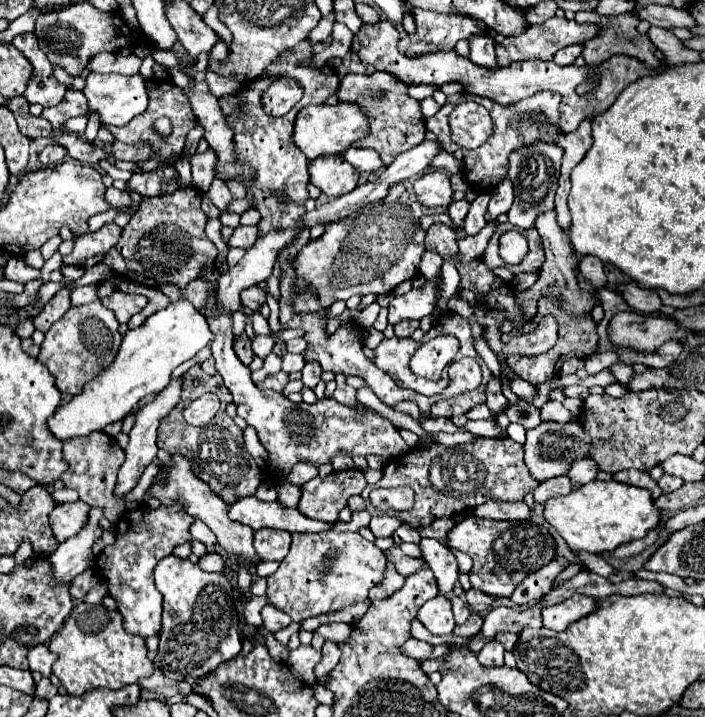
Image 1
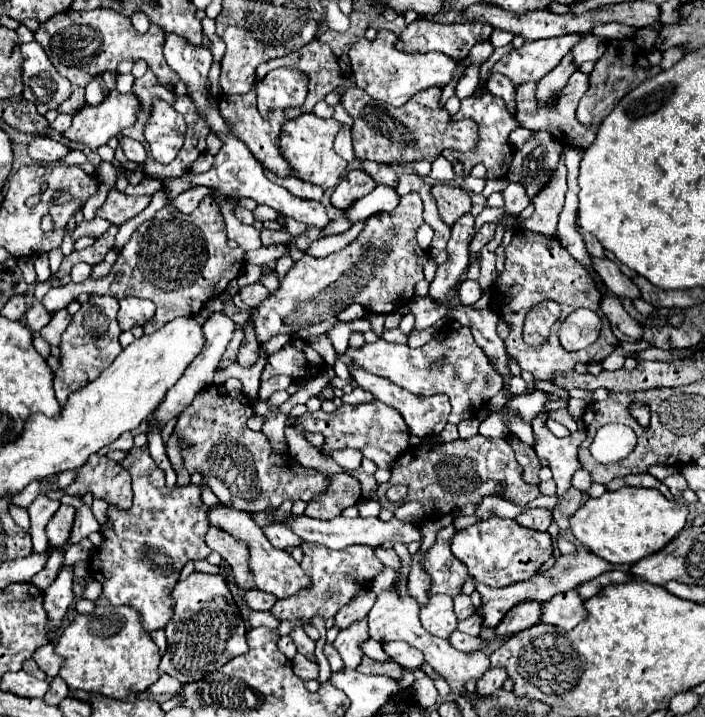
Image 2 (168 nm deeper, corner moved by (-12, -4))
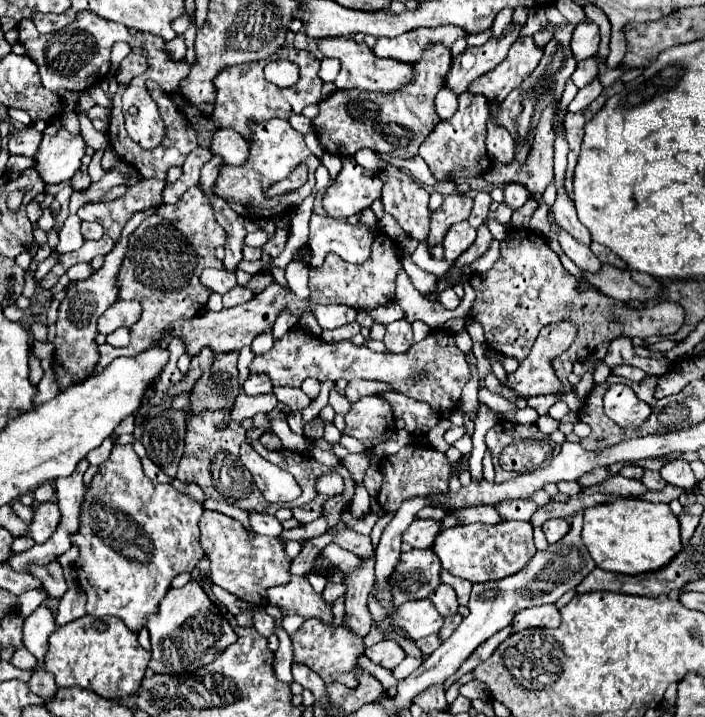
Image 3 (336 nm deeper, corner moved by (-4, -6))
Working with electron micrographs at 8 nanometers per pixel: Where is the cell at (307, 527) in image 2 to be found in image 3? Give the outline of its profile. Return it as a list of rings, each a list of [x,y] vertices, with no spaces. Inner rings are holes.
[[[414,519],[410,527],[402,533],[402,541],[410,543],[416,549],[432,547],[436,535],[440,531],[440,521],[436,519]]]

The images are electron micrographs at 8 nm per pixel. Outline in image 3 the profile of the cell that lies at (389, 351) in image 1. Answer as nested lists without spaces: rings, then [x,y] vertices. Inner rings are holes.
[[[292,329],[288,331],[282,339],[274,341],[274,347],[264,353],[264,355],[256,355],[252,365],[250,365],[250,373],[252,375],[268,375],[270,381],[276,385],[276,387],[300,387],[302,381],[306,377],[314,377],[318,381],[338,381],[338,379],[346,379],[346,381],[354,381],[354,379],[370,379],[370,381],[382,381],[382,383],[388,383],[392,385],[396,391],[416,399],[416,401],[426,401],[430,403],[438,413],[442,411],[448,411],[448,409],[454,409],[458,407],[460,399],[462,399],[462,389],[464,385],[470,381],[470,375],[472,375],[472,367],[470,363],[466,361],[466,353],[462,353],[456,345],[456,337],[454,333],[450,331],[442,331],[442,329],[434,329],[426,339],[422,339],[420,343],[414,343],[408,353],[402,353],[402,355],[394,355],[390,351],[386,353],[376,353],[376,351],[370,351],[366,345],[354,345],[352,341],[338,341],[338,343],[326,343],[322,339],[316,339],[314,335],[306,333],[304,329]]]

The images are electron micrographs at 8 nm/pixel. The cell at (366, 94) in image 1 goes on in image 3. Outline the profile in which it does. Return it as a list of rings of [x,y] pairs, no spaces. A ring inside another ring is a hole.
[[[432,45],[432,49],[424,53],[424,59],[416,63],[416,77],[412,79],[412,85],[400,93],[384,95],[364,93],[360,89],[332,93],[326,101],[320,103],[320,113],[312,121],[320,143],[328,153],[342,157],[356,155],[356,151],[364,147],[398,159],[416,157],[424,139],[440,123],[434,99],[444,87],[450,63],[450,49],[444,49],[444,45]]]

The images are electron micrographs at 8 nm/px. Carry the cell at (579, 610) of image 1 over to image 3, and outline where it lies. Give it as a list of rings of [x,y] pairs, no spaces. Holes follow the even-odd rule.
[[[540,605],[540,607],[528,607],[520,613],[516,613],[512,625],[516,631],[530,629],[530,627],[558,627],[562,623],[560,609],[552,605]]]

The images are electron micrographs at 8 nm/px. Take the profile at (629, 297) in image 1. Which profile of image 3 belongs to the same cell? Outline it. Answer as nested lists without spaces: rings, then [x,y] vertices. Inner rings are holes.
[[[560,231],[560,245],[562,251],[582,269],[588,273],[598,273],[600,271],[600,261],[598,257],[590,251],[590,247],[578,243],[574,237],[570,237],[566,231]]]

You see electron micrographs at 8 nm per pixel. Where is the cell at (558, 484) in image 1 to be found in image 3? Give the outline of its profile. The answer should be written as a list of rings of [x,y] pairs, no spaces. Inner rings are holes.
[[[562,517],[550,519],[550,521],[544,523],[542,531],[544,531],[548,543],[556,543],[556,541],[560,541],[560,539],[570,531],[570,523],[568,523],[566,519],[562,519]]]

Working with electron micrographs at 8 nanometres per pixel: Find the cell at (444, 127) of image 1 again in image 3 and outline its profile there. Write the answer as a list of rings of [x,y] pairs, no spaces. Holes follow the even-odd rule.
[[[462,93],[458,97],[458,111],[436,125],[436,129],[426,137],[420,147],[420,157],[428,163],[434,177],[438,181],[456,181],[462,177],[482,177],[492,167],[492,161],[486,153],[484,133],[486,121],[490,113],[490,103],[484,95],[476,93]]]

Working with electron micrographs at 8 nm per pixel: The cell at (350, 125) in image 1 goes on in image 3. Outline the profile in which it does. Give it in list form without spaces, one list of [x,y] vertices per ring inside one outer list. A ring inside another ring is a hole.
[[[272,119],[266,123],[256,123],[252,125],[252,145],[250,145],[250,157],[246,161],[246,165],[226,165],[224,173],[220,173],[218,181],[216,181],[216,195],[222,197],[224,201],[228,201],[228,205],[240,213],[244,219],[272,219],[274,215],[286,213],[292,207],[298,207],[314,189],[316,179],[314,179],[314,171],[320,165],[320,159],[316,155],[310,153],[310,149],[304,143],[304,135],[300,131],[296,131],[288,121],[284,119]],[[300,163],[306,163],[308,167],[308,181],[290,193],[278,195],[278,197],[266,197],[266,191],[276,183],[286,179]]]

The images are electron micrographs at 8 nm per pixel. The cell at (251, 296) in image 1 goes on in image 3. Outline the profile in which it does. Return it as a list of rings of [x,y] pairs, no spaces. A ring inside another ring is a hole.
[[[236,285],[236,287],[232,287],[228,293],[224,293],[222,303],[224,303],[224,307],[234,307],[234,305],[242,305],[242,303],[250,301],[252,297],[254,297],[254,293],[252,293],[248,287]]]

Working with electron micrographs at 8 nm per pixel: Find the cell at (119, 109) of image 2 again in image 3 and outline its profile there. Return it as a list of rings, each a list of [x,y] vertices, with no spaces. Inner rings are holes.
[[[60,129],[56,135],[44,135],[40,153],[36,155],[36,169],[46,183],[60,183],[72,179],[80,169],[86,143],[82,135],[72,135]]]

